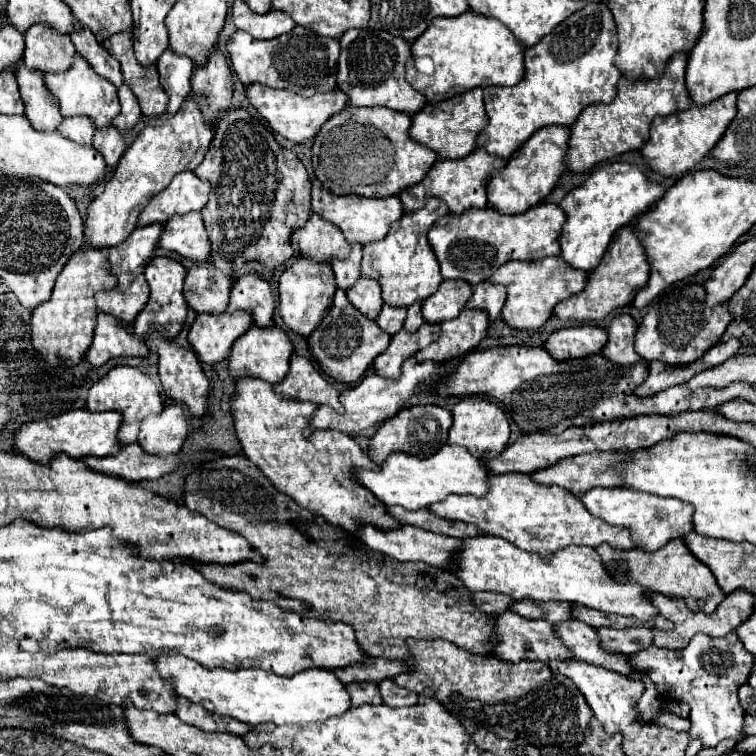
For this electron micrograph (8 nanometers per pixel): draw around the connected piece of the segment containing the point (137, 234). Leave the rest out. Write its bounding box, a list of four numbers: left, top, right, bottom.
[107,224,163,290]

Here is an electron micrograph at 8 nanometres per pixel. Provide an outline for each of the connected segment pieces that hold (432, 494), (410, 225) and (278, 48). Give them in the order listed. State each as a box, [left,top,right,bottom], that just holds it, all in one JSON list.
[[351,444,489,510],[361,198,449,306],[227,26,339,96]]

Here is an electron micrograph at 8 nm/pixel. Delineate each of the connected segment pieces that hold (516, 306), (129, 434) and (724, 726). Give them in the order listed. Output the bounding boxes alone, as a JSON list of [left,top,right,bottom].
[[489,256,589,330],[87,366,163,442],[629,632,755,748]]

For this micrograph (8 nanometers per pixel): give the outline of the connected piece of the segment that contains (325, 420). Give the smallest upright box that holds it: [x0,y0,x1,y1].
[311,356,443,434]

